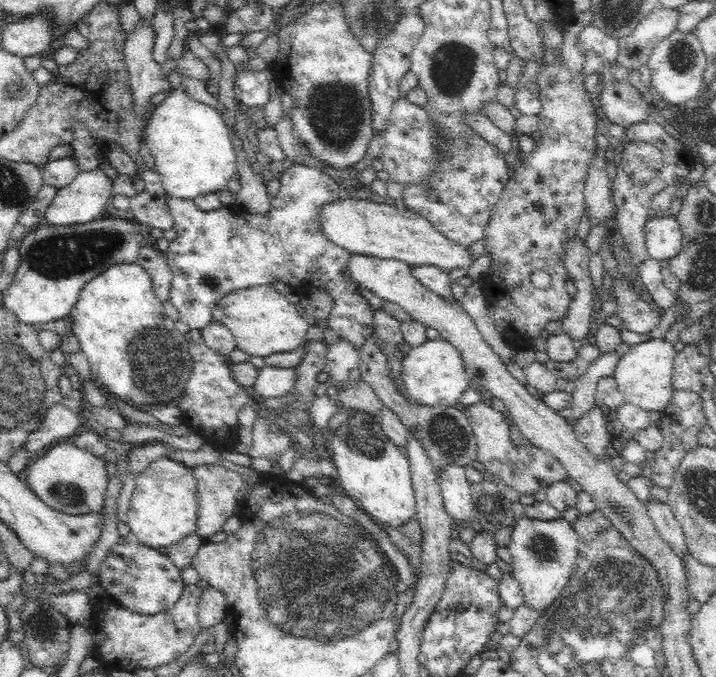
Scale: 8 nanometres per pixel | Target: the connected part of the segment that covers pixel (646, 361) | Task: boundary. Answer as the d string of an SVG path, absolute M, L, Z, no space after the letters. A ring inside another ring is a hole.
M651 338L644 342L630 345L628 352L619 355L612 378L625 402L640 406L648 412L665 408L671 400L672 372L676 356L673 344L664 338Z

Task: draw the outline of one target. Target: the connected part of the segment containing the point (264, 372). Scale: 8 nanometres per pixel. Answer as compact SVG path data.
M270 366L258 369L258 376L252 384L252 392L260 398L285 396L294 386L294 370Z

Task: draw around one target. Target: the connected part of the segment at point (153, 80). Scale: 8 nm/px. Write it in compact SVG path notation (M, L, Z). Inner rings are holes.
M154 15L139 19L126 37L123 57L130 75L130 86L134 91L134 107L141 113L148 99L157 92L170 88L162 66L152 54L157 38Z

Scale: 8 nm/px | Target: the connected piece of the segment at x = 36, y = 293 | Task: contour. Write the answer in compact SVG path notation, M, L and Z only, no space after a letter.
M118 217L92 219L84 224L54 226L40 223L27 231L26 237L15 244L19 260L18 268L14 272L14 280L2 292L3 307L16 314L16 317L29 325L48 324L50 321L68 319L76 305L80 290L84 284L103 274L109 267L117 264L137 263L139 252L147 247L147 238L143 236L141 223L135 220Z

